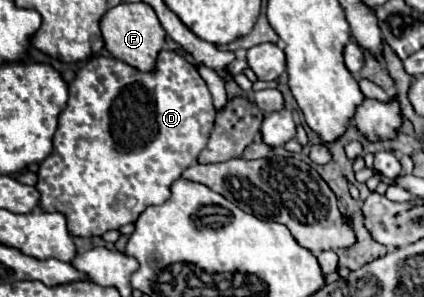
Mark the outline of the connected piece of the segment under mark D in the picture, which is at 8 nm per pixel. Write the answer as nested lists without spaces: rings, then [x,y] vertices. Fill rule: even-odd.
[[[163,49],[159,53],[153,79],[157,83],[155,91],[151,75],[143,75],[119,59],[97,55],[77,71],[73,83],[69,85],[69,101],[59,115],[59,127],[53,137],[55,143],[59,141],[59,151],[53,149],[51,155],[39,165],[35,189],[41,195],[39,209],[47,213],[61,211],[67,219],[71,237],[103,235],[105,231],[133,223],[145,207],[165,203],[171,195],[171,183],[179,179],[183,169],[193,165],[199,153],[205,149],[207,137],[213,129],[215,107],[211,93],[197,69],[175,51]],[[131,197],[137,203],[127,209],[127,199]]]

